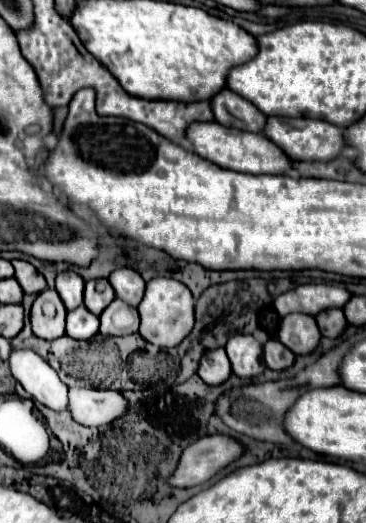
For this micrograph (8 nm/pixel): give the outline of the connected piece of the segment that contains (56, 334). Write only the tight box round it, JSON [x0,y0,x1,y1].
[31,290,67,340]

